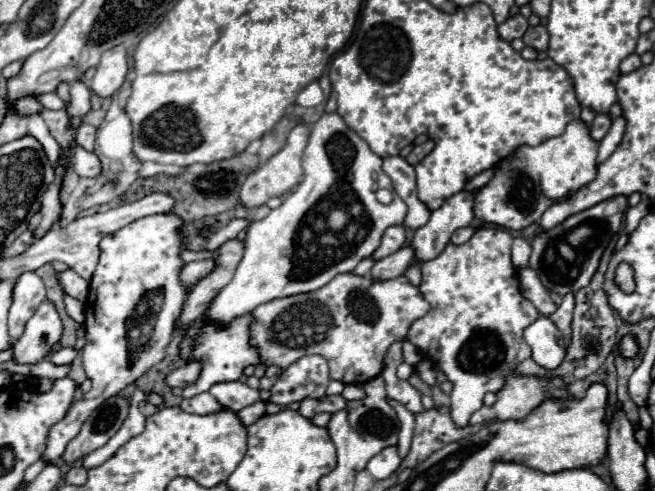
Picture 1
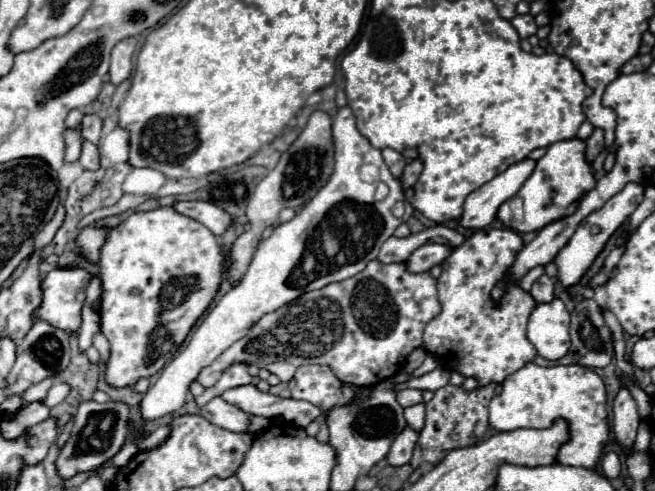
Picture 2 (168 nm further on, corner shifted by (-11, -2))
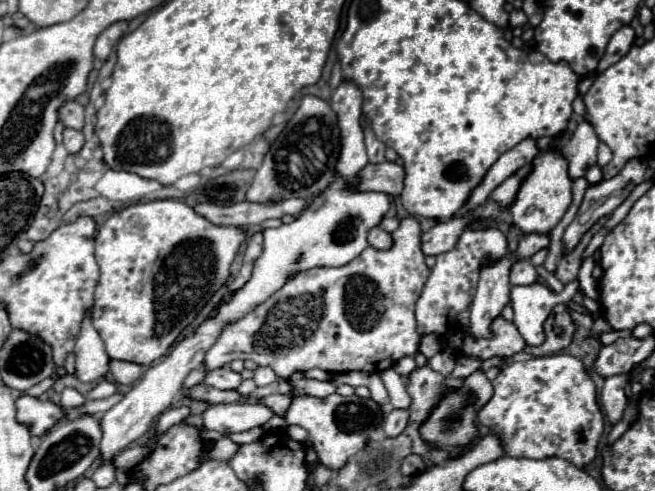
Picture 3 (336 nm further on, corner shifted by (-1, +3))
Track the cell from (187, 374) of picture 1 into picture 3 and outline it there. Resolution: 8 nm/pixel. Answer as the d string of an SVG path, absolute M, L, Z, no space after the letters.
M404 217L400 227L392 233L390 249L366 247L360 257L342 267L318 267L290 277L278 293L270 295L246 317L226 325L218 341L210 347L204 357L204 369L218 369L234 359L254 359L258 365L270 365L278 377L288 379L296 371L322 369L328 373L346 373L346 371L366 371L382 373L392 367L402 357L414 357L418 353L420 333L416 331L416 299L430 275L430 269L424 263L424 253L420 247L420 223L416 217Z

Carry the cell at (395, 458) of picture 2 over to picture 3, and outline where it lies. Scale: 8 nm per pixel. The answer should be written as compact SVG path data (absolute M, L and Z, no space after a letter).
M392 409L384 417L384 431L388 437L396 437L398 433L404 431L406 423L408 423L408 409Z

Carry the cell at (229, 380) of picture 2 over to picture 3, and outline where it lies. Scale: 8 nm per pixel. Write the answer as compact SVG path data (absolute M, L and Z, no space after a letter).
M220 367L220 369L210 371L206 375L204 383L212 385L216 389L222 389L222 391L232 391L232 389L238 389L238 385L242 383L242 377L240 377L240 373L234 373L228 367Z

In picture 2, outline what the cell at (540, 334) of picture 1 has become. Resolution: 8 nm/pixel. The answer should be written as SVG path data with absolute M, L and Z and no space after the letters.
M554 298L548 304L538 304L528 320L528 340L546 360L560 360L570 346L568 334L570 312L562 300Z

